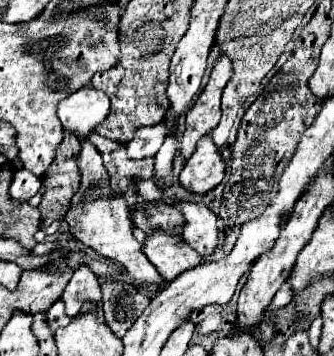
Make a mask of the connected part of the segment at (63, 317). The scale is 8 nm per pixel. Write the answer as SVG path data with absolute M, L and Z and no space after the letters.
M58 299L50 309L48 309L48 325L52 331L56 331L58 327L64 327L70 321L70 317L64 311L64 301Z

